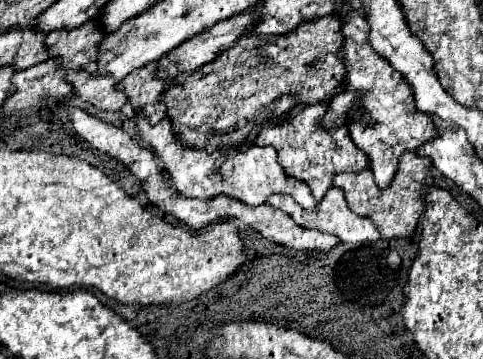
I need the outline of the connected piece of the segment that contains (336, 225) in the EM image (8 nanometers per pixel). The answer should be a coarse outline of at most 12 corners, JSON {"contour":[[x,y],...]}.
{"contour":[[329,187],[313,211],[289,195],[265,203],[303,227],[317,227],[345,243],[381,237],[369,217],[351,213],[345,193]]}

